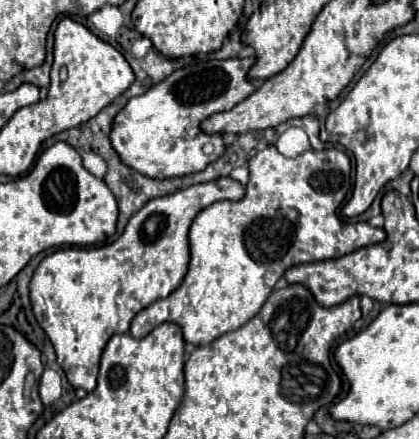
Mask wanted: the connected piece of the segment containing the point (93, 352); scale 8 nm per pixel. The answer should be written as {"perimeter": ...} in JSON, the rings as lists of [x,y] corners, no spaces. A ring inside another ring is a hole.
{"perimeter":[[[217,178],[205,184],[195,184],[183,190],[177,190],[173,194],[153,198],[149,200],[139,212],[135,212],[121,234],[115,242],[105,244],[105,246],[95,246],[92,248],[67,247],[57,250],[41,260],[37,266],[33,278],[31,278],[31,304],[33,304],[33,314],[39,322],[39,326],[45,330],[49,336],[55,352],[57,352],[57,362],[65,370],[67,380],[73,388],[83,388],[91,392],[97,382],[97,372],[99,372],[99,358],[113,334],[127,332],[133,316],[153,304],[155,300],[167,298],[183,280],[189,264],[189,226],[193,218],[207,206],[219,200],[241,200],[245,196],[245,188],[241,182],[233,178]]]}

